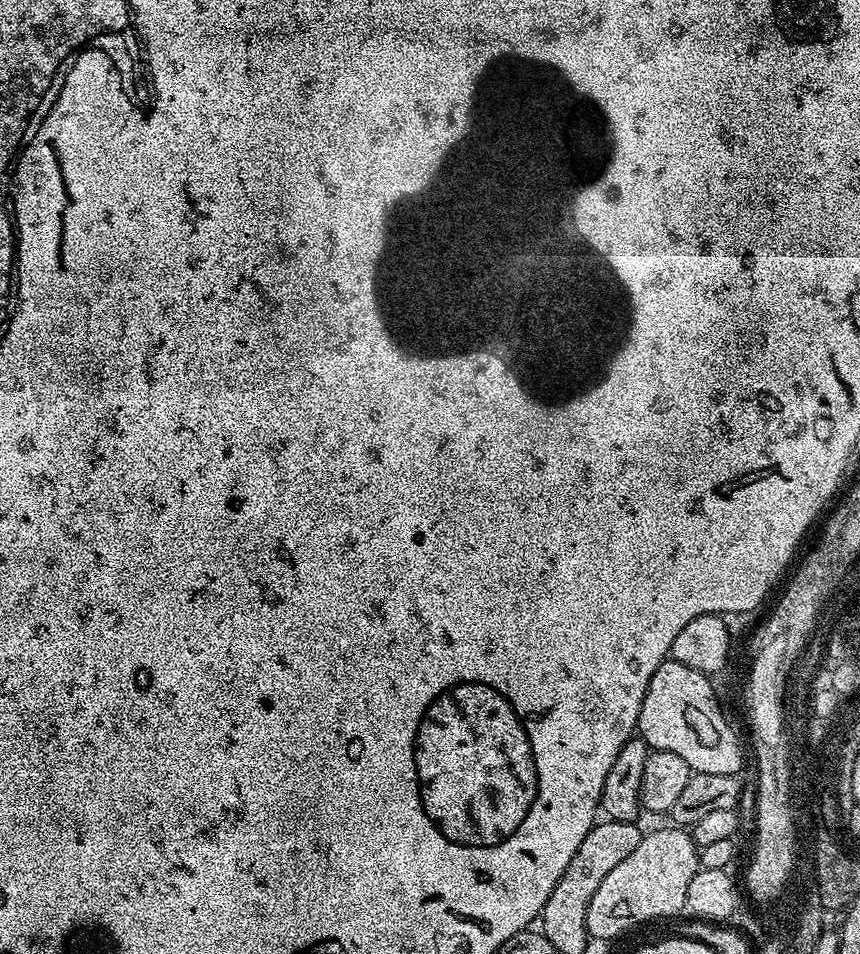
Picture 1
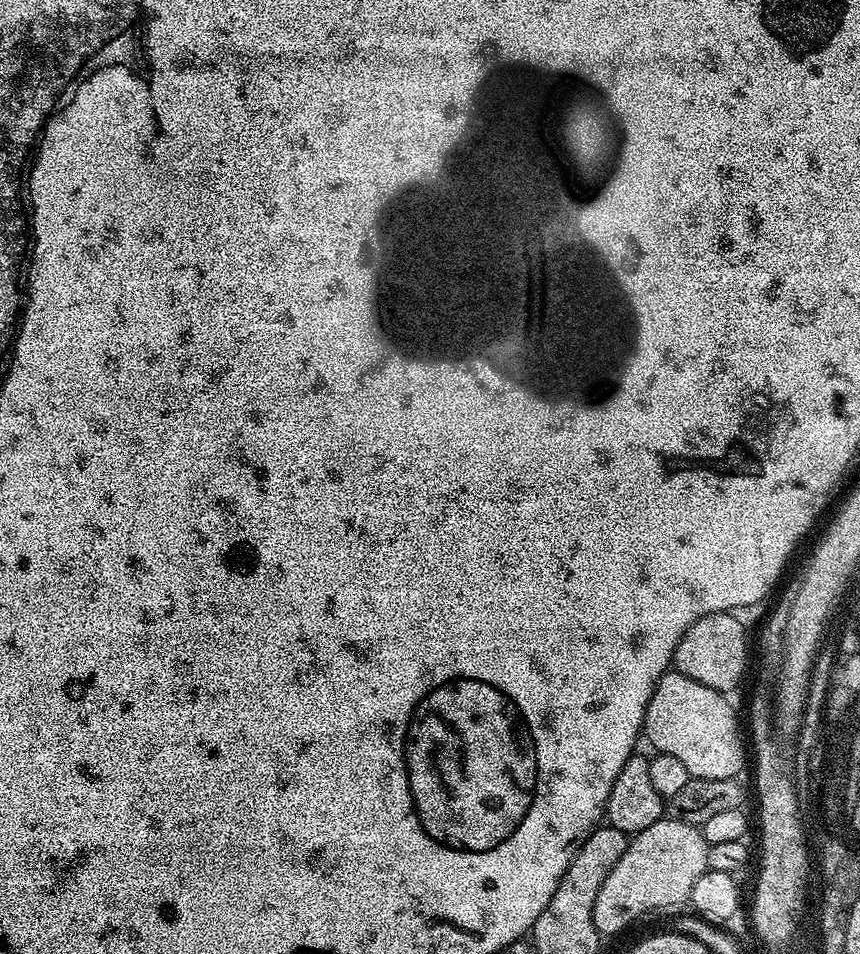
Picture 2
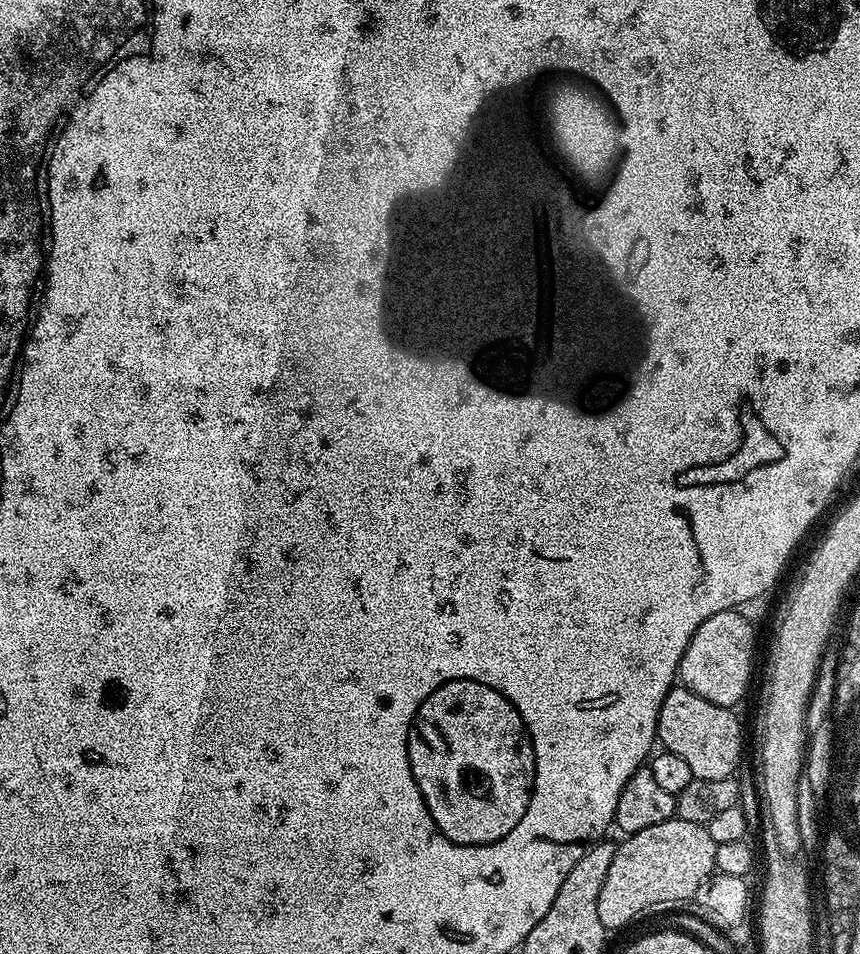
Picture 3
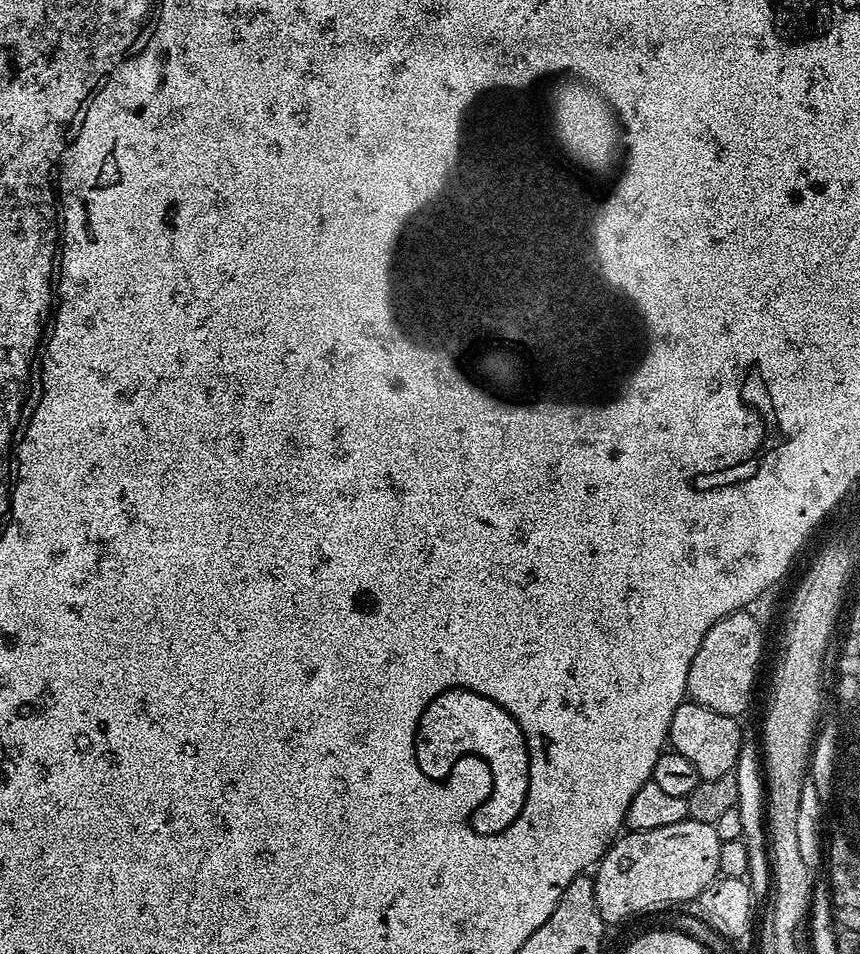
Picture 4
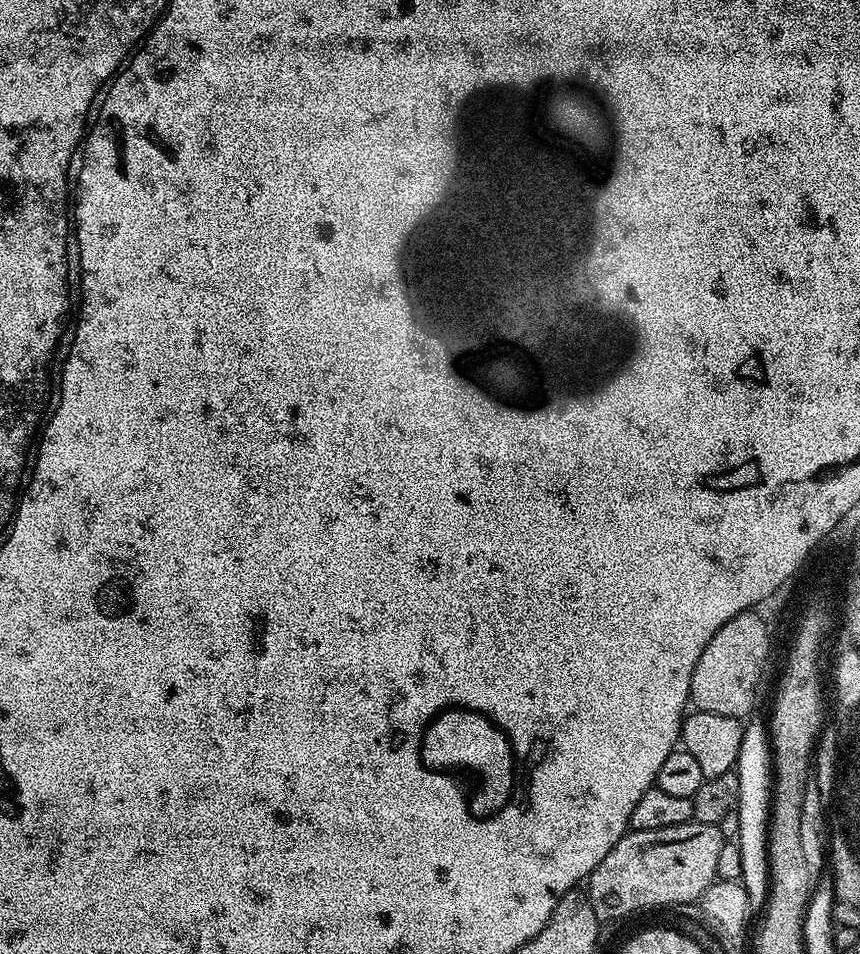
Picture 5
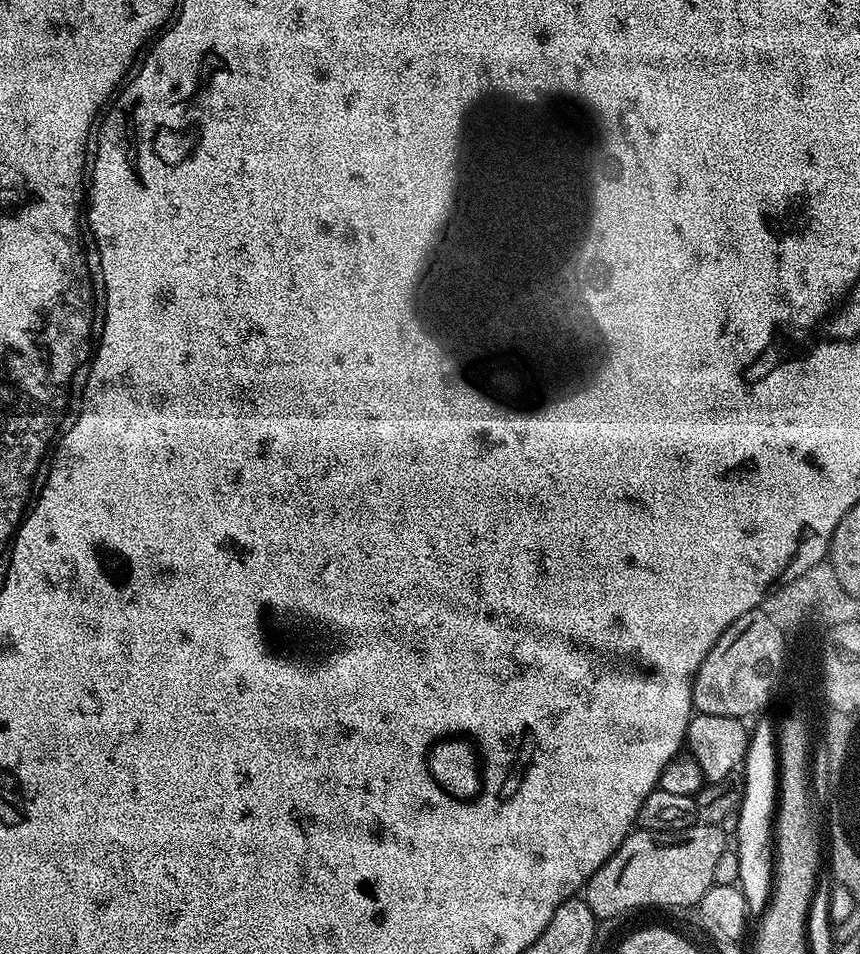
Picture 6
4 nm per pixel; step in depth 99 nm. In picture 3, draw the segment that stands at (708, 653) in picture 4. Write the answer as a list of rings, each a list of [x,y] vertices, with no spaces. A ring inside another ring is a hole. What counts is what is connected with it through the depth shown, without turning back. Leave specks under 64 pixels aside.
[[[736,609],[719,611],[718,614],[712,614],[710,618],[706,618],[691,636],[686,652],[682,656],[682,662],[679,664],[677,675],[681,685],[714,705],[720,705],[723,708],[737,707],[736,704],[746,694],[750,680],[754,656],[754,630],[756,630],[755,625],[738,614]]]

